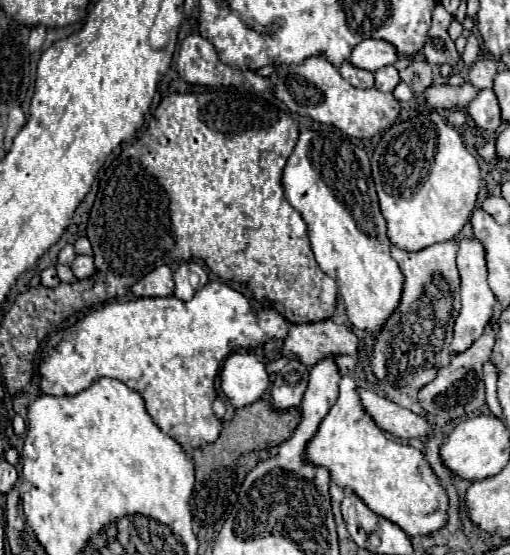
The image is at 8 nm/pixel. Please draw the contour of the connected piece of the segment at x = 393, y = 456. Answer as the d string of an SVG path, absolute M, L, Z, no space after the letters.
M343 373L339 383L339 397L335 405L329 409L329 413L319 423L317 433L307 441L305 447L305 461L317 467L325 467L331 475L331 479L343 487L353 491L373 513L389 519L391 523L399 525L407 535L429 535L437 529L441 529L447 521L447 493L439 485L439 479L433 475L429 463L425 461L425 455L409 445L395 443L387 439L387 435L371 421L371 417L361 407L359 395L357 395L357 383Z

